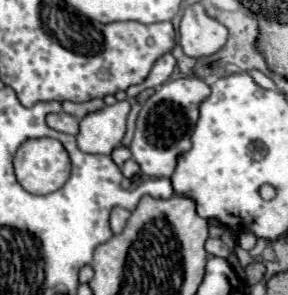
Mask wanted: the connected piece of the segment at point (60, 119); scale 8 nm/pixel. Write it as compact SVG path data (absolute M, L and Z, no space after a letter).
M64 112L48 114L46 124L52 126L54 130L58 130L58 132L66 132L66 134L72 134L72 136L78 134L78 120L72 118L70 114L64 114Z

